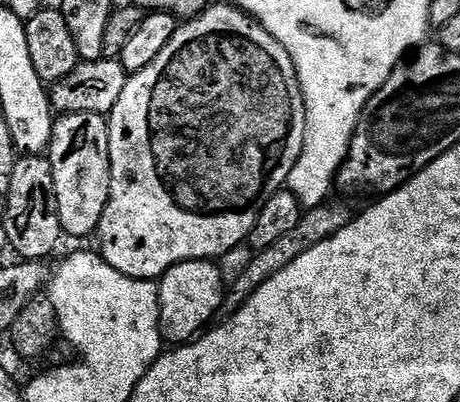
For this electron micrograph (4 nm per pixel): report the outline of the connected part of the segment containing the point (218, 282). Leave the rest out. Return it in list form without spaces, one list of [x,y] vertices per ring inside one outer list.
[[[216,260],[184,261],[171,267],[159,278],[159,288],[161,290],[161,332],[166,342],[173,341],[169,343],[178,346],[194,340],[214,320],[212,317],[217,312],[219,314],[222,312],[227,292],[227,279],[221,273],[220,264]]]

